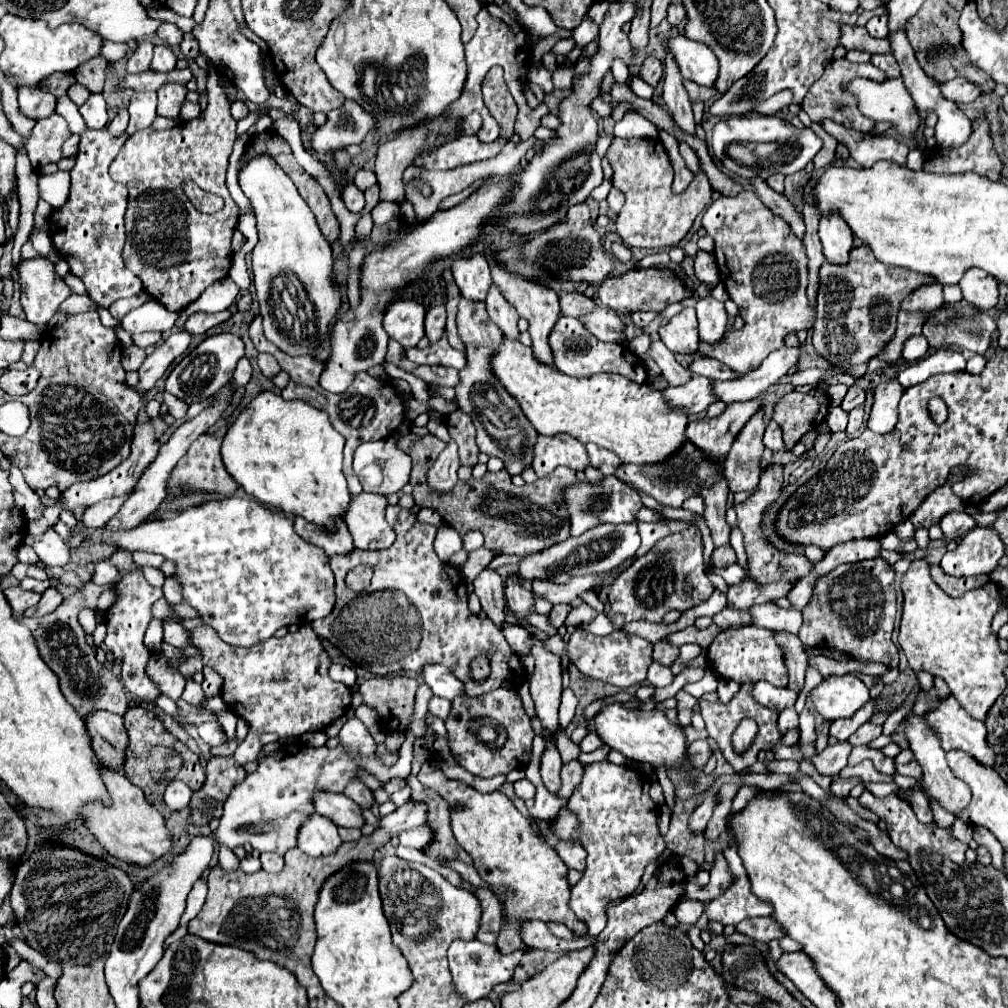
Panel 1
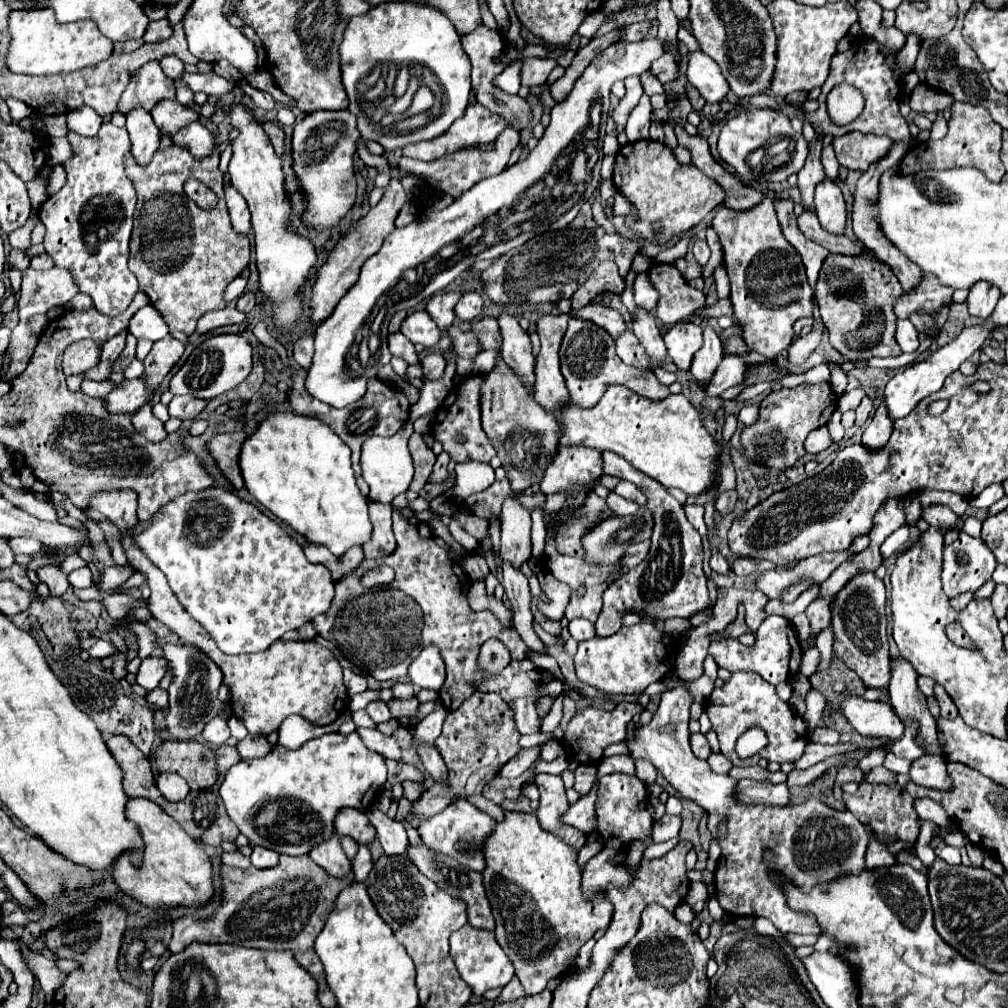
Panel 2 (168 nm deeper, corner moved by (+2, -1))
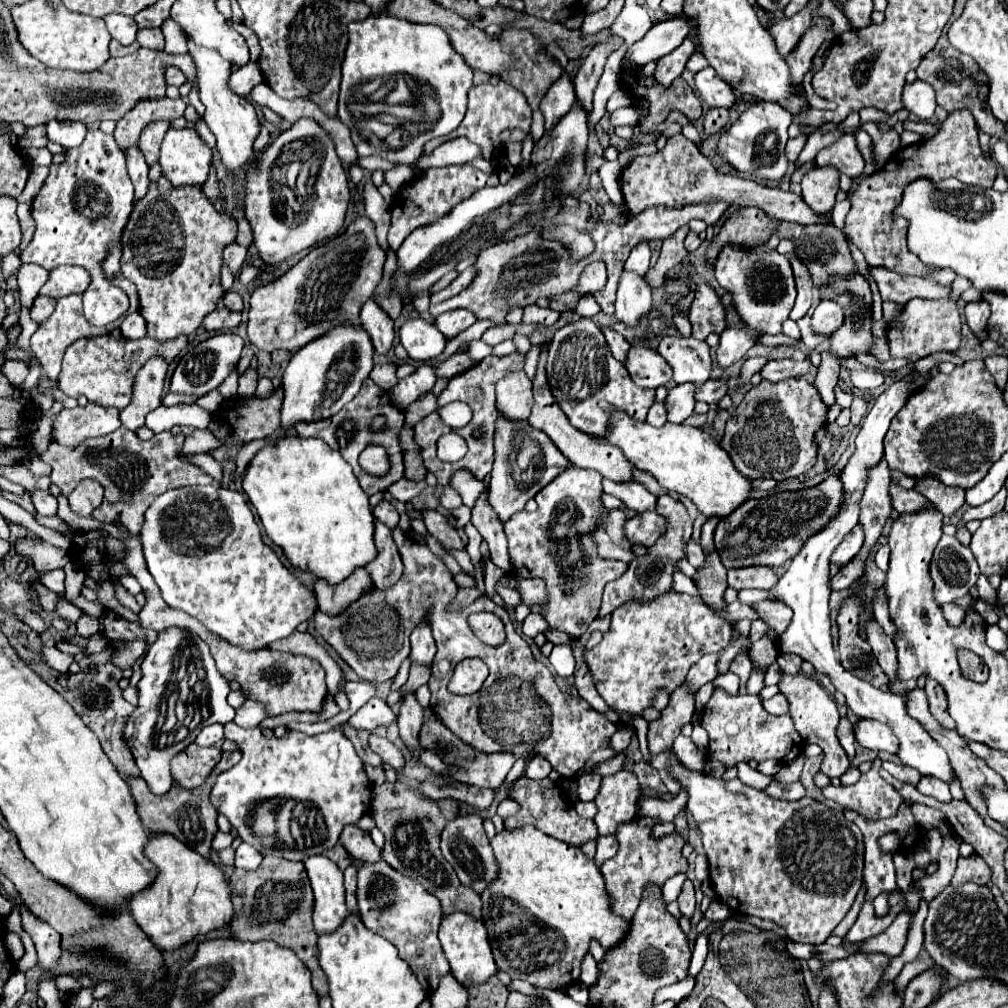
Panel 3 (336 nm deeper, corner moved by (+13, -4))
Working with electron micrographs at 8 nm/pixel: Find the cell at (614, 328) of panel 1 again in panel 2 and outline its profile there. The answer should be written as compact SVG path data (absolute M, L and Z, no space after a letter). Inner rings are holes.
M625 329L623 335L617 335L615 347L617 347L617 355L623 359L623 363L639 367L639 369L649 369L645 351L631 329Z

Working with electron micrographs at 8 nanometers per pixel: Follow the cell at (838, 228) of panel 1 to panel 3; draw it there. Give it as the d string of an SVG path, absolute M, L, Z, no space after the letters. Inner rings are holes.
M814 166L804 174L802 198L814 212L830 212L836 202L840 172L834 166Z

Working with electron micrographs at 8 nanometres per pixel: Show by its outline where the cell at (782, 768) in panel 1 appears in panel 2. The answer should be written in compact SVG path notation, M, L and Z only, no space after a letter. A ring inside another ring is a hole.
M849 741L849 743L837 743L837 745L831 745L831 747L829 745L821 745L821 743L809 743L805 747L803 757L795 763L795 769L803 771L803 769L823 761L825 757L831 757L831 755L837 755L837 753L849 753L849 751L855 751L855 749L857 749L857 745L853 741Z

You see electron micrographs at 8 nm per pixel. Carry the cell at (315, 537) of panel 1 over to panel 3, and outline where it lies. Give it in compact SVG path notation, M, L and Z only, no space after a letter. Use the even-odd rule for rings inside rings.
M364 568L356 570L350 578L346 578L336 586L330 586L322 580L314 580L318 610L324 614L342 614L342 610L346 610L350 602L356 602L370 588L372 588L372 578Z

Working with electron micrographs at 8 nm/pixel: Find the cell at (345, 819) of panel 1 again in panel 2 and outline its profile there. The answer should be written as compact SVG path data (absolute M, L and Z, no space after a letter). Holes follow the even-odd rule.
M345 807L337 813L337 819L333 823L335 823L337 835L349 835L357 843L369 845L375 837L375 827L369 823L369 819L365 817L365 813L361 809Z

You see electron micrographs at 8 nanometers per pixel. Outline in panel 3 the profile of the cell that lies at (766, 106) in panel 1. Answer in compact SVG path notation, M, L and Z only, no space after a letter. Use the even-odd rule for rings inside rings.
M710 108L706 114L704 114L704 132L708 136L720 132L726 124L728 124L730 116L728 116L728 109L726 108Z

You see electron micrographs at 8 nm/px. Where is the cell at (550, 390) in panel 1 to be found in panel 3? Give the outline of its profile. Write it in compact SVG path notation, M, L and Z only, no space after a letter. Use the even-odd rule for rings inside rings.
M614 412L610 424L606 442L618 446L636 468L650 472L662 488L688 496L706 518L726 518L742 502L750 500L752 482L734 468L728 452L702 428L672 422L654 428L624 412Z

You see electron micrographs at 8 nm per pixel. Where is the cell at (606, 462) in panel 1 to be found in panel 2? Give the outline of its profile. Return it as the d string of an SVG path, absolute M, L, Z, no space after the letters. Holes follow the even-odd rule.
M603 451L601 455L603 455L603 467L605 467L603 473L635 483L647 497L645 507L653 511L653 535L651 535L649 555L623 579L617 579L605 589L603 611L595 621L597 635L607 637L617 633L623 627L625 613L669 619L669 617L689 617L699 609L705 609L709 605L709 595L707 595L707 577L701 567L703 563L701 537L687 521L683 507L667 493L667 489L659 481L637 471L621 455L611 451Z

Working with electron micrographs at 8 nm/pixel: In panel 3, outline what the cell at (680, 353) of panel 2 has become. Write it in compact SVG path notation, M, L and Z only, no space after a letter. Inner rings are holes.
M680 334L664 336L658 344L658 352L672 366L676 384L692 382L702 386L706 380L710 380L712 358L706 342L696 338L682 338Z

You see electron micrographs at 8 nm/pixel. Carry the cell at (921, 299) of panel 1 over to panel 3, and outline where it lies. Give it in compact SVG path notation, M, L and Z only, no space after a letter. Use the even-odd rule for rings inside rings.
M864 122L862 128L872 136L874 140L874 156L876 156L876 166L882 166L890 154L894 154L900 148L900 136L894 128L890 130L880 130L876 122Z

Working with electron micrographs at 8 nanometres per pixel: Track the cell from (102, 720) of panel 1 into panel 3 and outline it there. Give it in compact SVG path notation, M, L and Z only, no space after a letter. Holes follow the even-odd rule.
M238 750L230 752L230 754L224 754L222 760L214 766L214 770L210 772L210 776L206 778L206 782L202 786L198 786L194 790L186 790L186 788L180 788L174 782L172 790L168 790L162 796L152 794L142 778L128 780L132 796L134 796L136 804L138 804L138 814L140 814L142 824L148 828L150 834L172 834L174 838L178 838L182 844L186 844L194 852L198 852L202 856L210 856L210 842L212 842L214 834L218 832L218 826L216 826L218 812L210 804L210 790L212 790L212 786L214 786L214 782L218 778L218 774L228 770L228 768L232 768L238 760L240 760L240 752Z

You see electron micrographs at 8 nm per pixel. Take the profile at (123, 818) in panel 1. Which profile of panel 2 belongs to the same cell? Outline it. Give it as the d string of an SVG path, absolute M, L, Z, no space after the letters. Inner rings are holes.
M129 799L125 817L137 823L145 847L141 865L133 865L129 855L121 855L121 859L113 863L111 869L117 885L127 895L149 907L205 905L213 897L213 883L211 883L211 861L201 849L201 845L193 837L189 837L179 827L179 823L175 823L165 811L161 811L161 807L149 803L147 799Z

